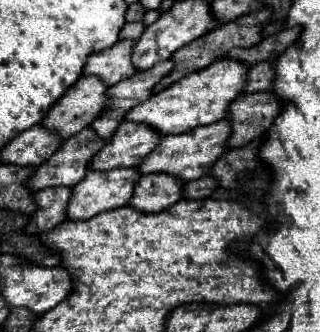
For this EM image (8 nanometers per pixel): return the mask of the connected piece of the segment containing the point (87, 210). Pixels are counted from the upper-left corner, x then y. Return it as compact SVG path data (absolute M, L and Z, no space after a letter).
M116 168L106 172L92 172L72 186L72 196L66 208L66 218L88 220L94 214L122 208L130 202L138 182L136 168Z

